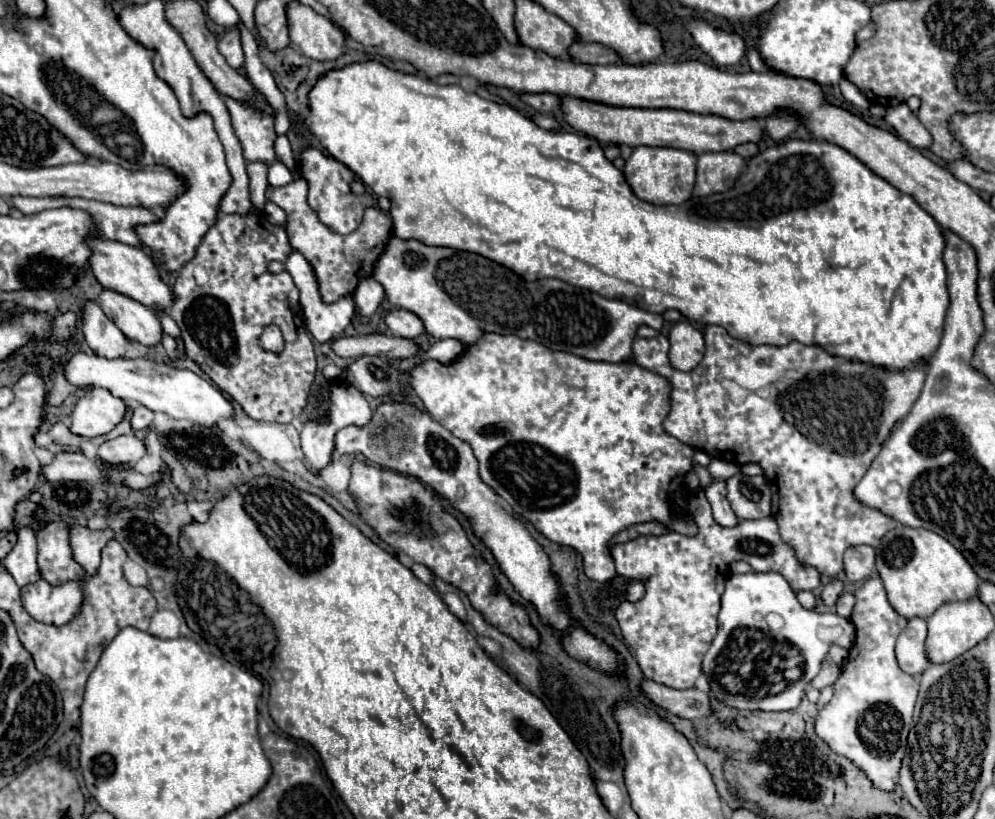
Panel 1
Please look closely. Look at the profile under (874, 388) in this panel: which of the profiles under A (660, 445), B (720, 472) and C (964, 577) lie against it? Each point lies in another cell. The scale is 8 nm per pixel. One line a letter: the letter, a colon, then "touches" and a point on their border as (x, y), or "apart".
A: touches (669, 401)
B: touches (726, 460)
C: touches (885, 534)

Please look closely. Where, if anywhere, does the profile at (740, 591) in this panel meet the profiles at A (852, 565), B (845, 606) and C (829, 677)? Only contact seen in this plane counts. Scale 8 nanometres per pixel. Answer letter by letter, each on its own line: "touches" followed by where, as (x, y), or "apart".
A: apart
B: touches (840, 614)
C: touches (818, 671)

